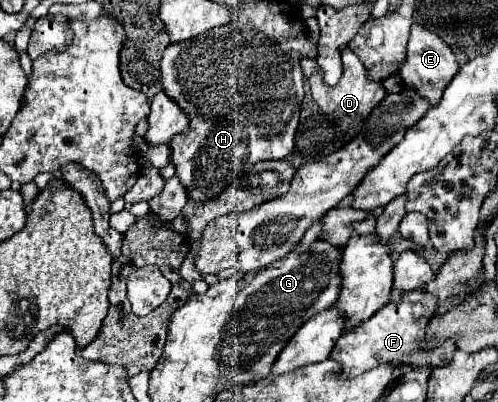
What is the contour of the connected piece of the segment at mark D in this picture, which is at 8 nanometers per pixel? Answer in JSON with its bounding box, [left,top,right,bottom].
[309,48,387,130]

